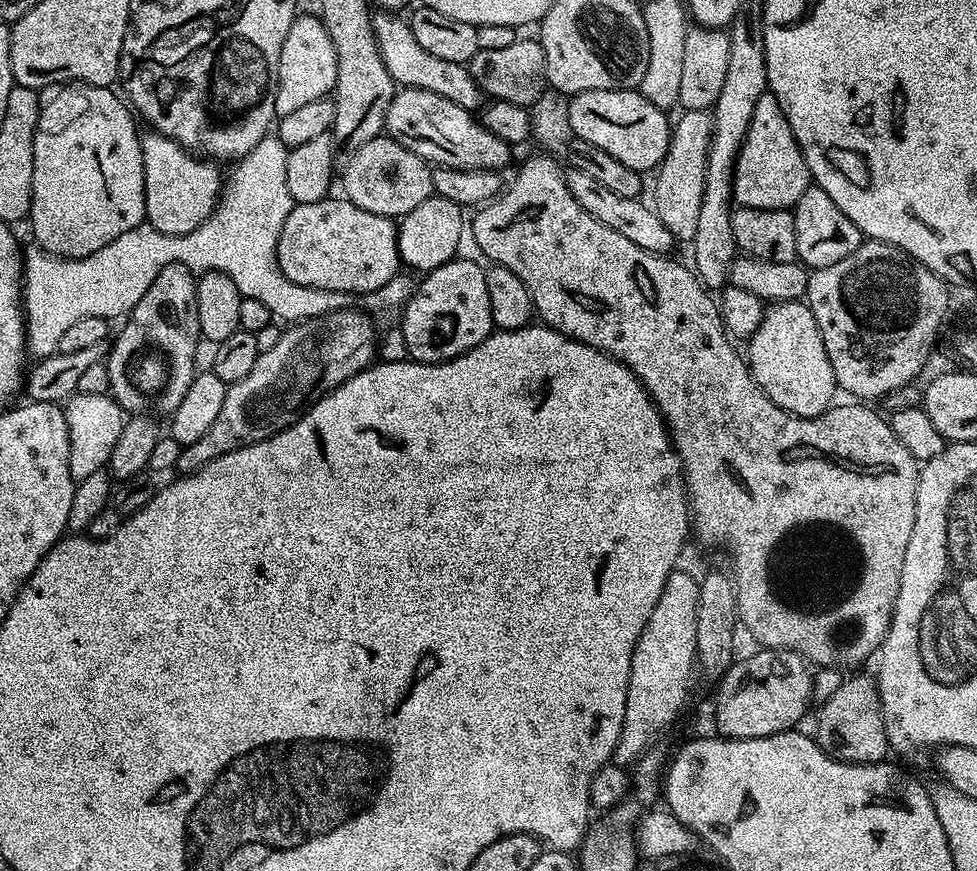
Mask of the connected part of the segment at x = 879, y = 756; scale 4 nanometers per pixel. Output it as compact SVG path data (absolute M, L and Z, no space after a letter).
M852 674L832 692L832 697L820 712L814 739L821 751L832 761L843 764L878 764L888 752L889 733L884 727L884 715L880 713L880 693L876 690L875 679Z

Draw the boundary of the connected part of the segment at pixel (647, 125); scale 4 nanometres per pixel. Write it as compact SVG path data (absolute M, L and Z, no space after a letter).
M639 90L578 92L567 101L567 109L571 135L575 139L604 150L637 173L647 164L659 165L668 151L670 120L668 124L665 109L656 108Z

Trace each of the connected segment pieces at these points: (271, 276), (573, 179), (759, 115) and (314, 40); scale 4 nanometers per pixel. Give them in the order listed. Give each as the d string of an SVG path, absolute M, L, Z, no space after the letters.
M269 134L260 139L254 150L240 157L231 169L236 180L264 180L264 192L260 192L260 188L252 188L252 192L228 192L228 204L219 208L220 216L216 216L216 220L212 220L208 228L198 225L200 236L196 236L196 244L172 244L172 240L164 240L164 232L145 222L134 230L126 230L126 234L114 238L114 242L102 246L102 250L81 260L62 260L36 250L26 260L26 338L31 351L40 358L53 355L58 346L58 338L62 338L63 332L81 318L102 318L112 322L115 321L115 316L127 317L134 306L142 302L142 294L150 290L154 278L158 278L158 270L162 270L167 264L178 263L193 270L209 268L224 272L234 282L234 286L238 286L241 297L258 298L258 302L262 302L262 306L266 306L272 317L280 322L309 320L329 311L334 304L333 293L290 282L290 278L286 278L286 274L280 269L276 257L276 240L294 206L292 199L284 191L288 154L289 149L284 147L279 138Z
M568 166L563 169L564 184L569 194L573 196L574 202L578 204L586 212L595 218L604 226L610 226L610 230L618 230L618 234L622 234L622 238L630 238L630 242L634 242L634 246L638 246L642 250L653 254L671 253L674 237L667 226L662 224L662 220L657 216L656 212L643 204L643 199L634 197L623 197L609 187L604 186L602 182L596 181L592 177L588 177L580 169Z
M766 91L754 106L754 118L750 118L748 133L740 155L736 158L736 174L732 178L732 195L737 205L746 208L791 209L810 187L810 173L806 158L790 130L790 122L778 106L778 98Z
M297 15L288 27L284 41L280 46L280 58L274 65L274 95L276 98L276 116L290 114L306 102L323 100L336 86L336 51L330 34L324 29L319 15Z

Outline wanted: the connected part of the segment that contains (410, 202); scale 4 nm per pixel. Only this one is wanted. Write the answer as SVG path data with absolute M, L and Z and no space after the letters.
M387 134L376 136L370 142L351 149L348 165L344 168L344 192L343 195L356 208L372 212L376 216L387 216L389 218L403 218L414 210L414 206L422 206L426 198L430 198L432 191L432 168L427 160L418 154L406 150L397 140L393 140Z

